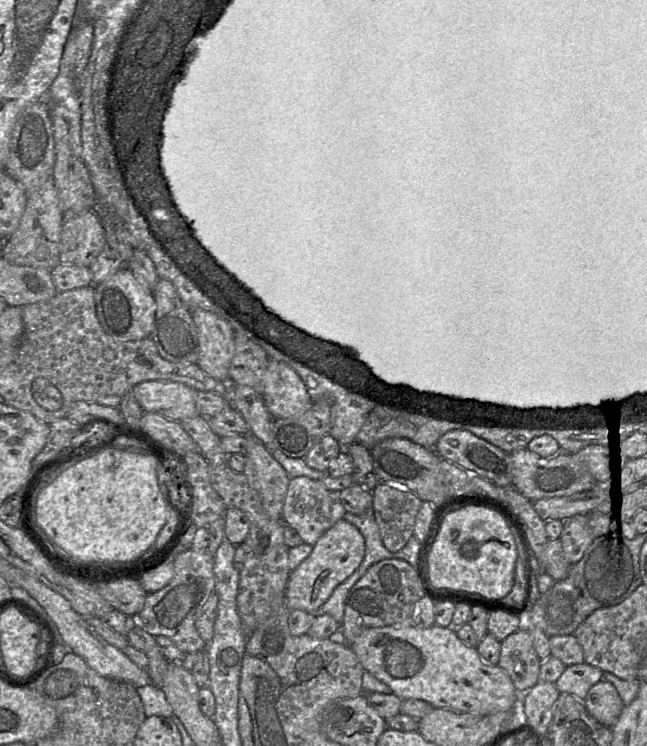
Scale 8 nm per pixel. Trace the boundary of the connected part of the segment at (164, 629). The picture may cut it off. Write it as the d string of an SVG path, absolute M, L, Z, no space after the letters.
M188 549L177 554L173 559L174 575L162 589L148 593L142 611L137 616L138 624L153 636L165 636L184 653L205 650L207 642L199 635L195 621L198 610L207 602L215 591L214 555L207 549Z

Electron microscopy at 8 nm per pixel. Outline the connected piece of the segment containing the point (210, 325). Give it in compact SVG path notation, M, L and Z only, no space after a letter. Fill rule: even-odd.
M203 309L191 312L198 337L197 364L210 377L228 382L235 332L225 320Z

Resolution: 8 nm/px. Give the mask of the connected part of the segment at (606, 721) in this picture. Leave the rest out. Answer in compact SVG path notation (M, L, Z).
M603 679L589 689L583 702L594 719L610 728L616 723L624 708L616 688Z

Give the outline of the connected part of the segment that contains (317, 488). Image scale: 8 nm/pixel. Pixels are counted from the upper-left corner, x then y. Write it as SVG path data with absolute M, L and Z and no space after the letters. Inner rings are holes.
M295 477L290 480L282 510L282 521L298 532L303 543L314 546L327 530L344 519L345 514L340 492L328 490L321 480L308 477Z

